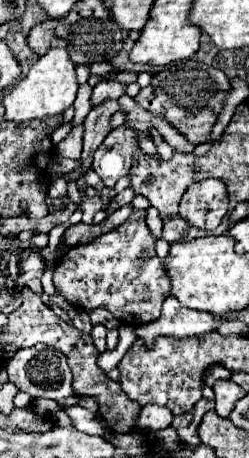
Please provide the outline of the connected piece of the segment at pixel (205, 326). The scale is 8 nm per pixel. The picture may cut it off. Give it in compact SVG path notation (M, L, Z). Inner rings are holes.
M170 296L164 302L162 316L154 322L138 326L136 334L146 344L150 344L158 336L184 338L184 336L198 336L204 332L212 332L212 330L216 330L216 326L220 322L226 322L226 320L216 318L206 312L196 312L196 310L184 308L184 306L180 306L180 302L174 296Z

